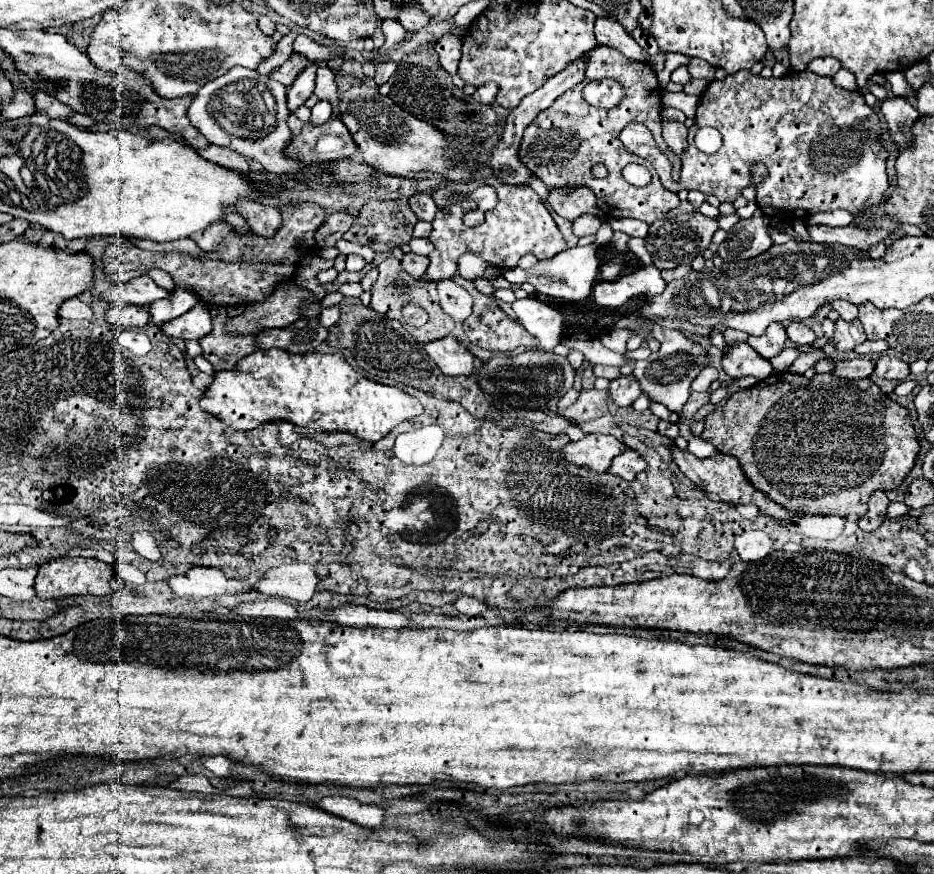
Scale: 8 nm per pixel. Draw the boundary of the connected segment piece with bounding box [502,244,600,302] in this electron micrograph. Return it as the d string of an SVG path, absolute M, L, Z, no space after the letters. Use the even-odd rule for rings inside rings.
M590 244L590 246L568 248L550 260L538 262L536 268L530 268L530 270L522 270L518 266L512 270L502 270L502 276L512 284L530 282L536 288L536 292L540 292L540 294L578 302L578 300L584 300L592 292L596 276L598 276L598 266L600 266L600 260L596 256L596 244Z

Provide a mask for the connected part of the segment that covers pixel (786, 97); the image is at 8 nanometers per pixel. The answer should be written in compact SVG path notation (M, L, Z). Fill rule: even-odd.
M742 70L742 72L736 72L736 74L730 74L726 80L714 80L708 84L708 88L704 90L704 94L700 96L700 104L698 104L698 112L696 112L696 120L694 120L694 126L688 130L688 148L682 156L682 172L680 172L680 180L674 184L664 184L664 187L671 192L679 193L683 189L687 190L700 190L704 194L714 194L720 202L734 202L742 190L746 186L752 184L750 180L750 166L756 164L756 162L762 162L766 164L768 168L768 176L764 182L756 184L756 202L760 206L760 210L772 218L772 220L778 220L778 222L794 222L794 220L802 220L806 216L812 216L812 214L820 214L820 212L832 212L832 210L848 210L852 214L858 214L862 210L868 210L872 206L880 206L884 200L886 200L886 190L888 190L888 176L886 176L886 158L888 158L888 152L884 148L884 144L880 142L880 136L882 136L882 126L880 126L880 118L878 114L864 102L864 96L860 92L850 92L850 90L844 90L840 86L836 86L832 82L830 76L818 76L810 70L804 70L804 72L788 72L780 78L762 78L762 76L754 76L750 70ZM702 126L712 126L716 128L720 134L722 134L722 148L716 152L716 154L704 154L700 152L696 146L694 146L694 134L698 128Z

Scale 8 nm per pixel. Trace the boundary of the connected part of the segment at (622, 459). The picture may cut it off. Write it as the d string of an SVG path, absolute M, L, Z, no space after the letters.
M626 448L622 454L618 454L614 460L612 460L612 466L610 466L610 472L612 474L618 474L622 476L624 480L634 480L638 472L646 470L646 462L640 454L636 454L632 448Z

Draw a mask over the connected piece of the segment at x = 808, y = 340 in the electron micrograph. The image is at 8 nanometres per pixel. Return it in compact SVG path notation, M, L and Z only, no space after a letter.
M790 322L786 326L786 334L788 334L788 340L796 342L798 346L812 346L816 340L814 330L810 326L806 326L804 322Z

